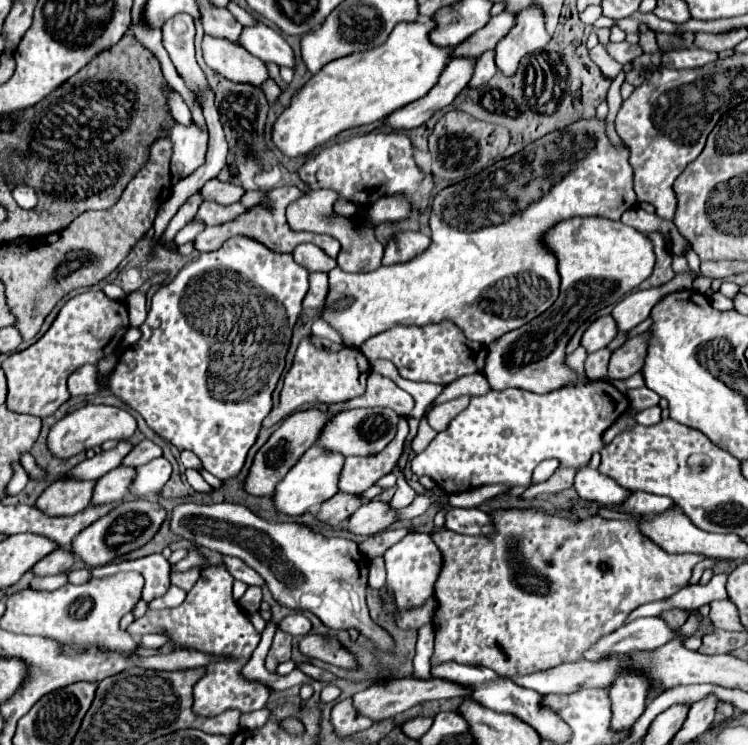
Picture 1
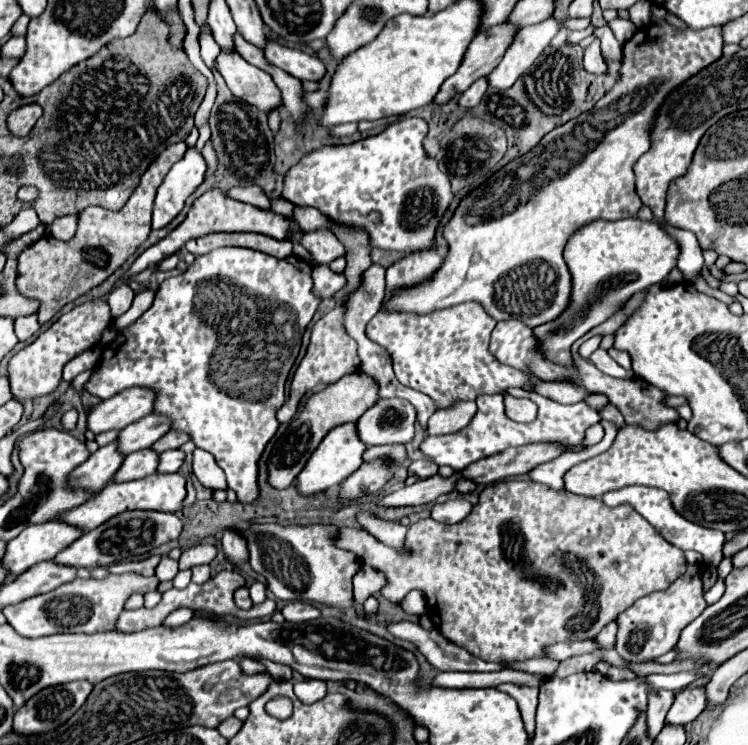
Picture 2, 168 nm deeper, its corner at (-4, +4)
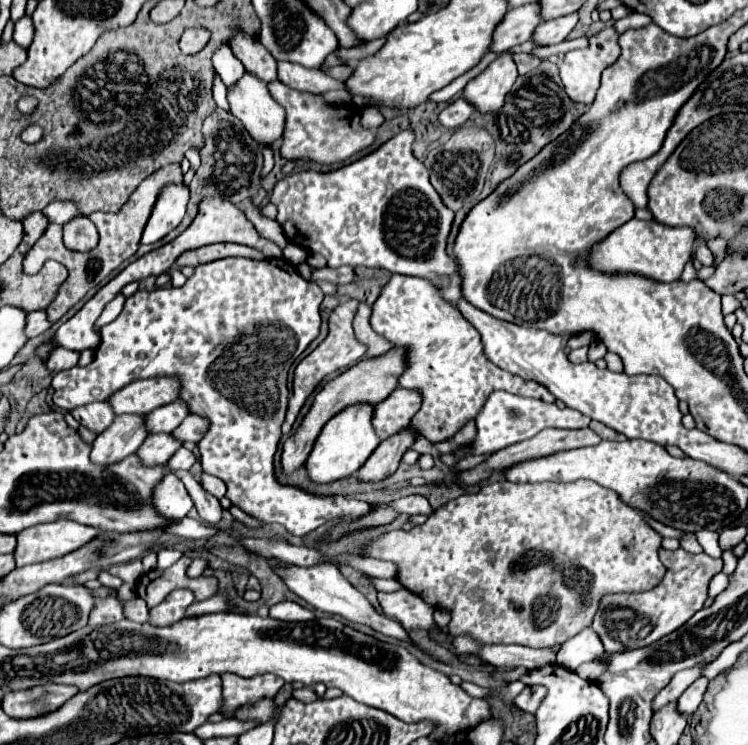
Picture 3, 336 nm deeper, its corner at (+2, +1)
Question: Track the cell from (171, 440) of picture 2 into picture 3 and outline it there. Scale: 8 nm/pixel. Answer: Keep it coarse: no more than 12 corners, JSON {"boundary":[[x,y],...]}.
{"boundary":[[188,415],[172,437],[180,443],[198,441],[206,419]]}

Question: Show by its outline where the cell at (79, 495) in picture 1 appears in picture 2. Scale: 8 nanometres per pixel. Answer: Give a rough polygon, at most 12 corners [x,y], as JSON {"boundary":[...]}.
{"boundary":[[112,444],[72,472],[74,488],[100,492],[124,458]]}

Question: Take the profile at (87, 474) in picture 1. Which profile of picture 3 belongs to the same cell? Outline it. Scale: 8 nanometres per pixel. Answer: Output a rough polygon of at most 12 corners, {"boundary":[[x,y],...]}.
{"boundary":[[182,401],[146,415],[150,435],[172,433],[186,415]]}

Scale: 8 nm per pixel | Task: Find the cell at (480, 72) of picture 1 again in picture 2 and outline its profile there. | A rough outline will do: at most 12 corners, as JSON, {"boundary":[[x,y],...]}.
{"boundary":[[486,78],[460,94],[458,106],[472,110],[480,104],[486,88]]}

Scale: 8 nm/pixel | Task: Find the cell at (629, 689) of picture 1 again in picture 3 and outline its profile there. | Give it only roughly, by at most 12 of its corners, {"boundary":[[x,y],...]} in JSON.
{"boundary":[[660,549],[654,591],[608,595],[592,629],[608,653],[648,647],[708,597],[722,559]]}

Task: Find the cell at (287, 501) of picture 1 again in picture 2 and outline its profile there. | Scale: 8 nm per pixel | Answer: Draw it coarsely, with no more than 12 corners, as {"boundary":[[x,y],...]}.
{"boundary":[[356,422],[332,428],[298,474],[300,494],[324,492],[360,468]]}

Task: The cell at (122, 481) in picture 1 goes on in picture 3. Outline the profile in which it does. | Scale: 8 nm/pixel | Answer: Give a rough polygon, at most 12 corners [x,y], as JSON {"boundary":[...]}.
{"boundary":[[148,435],[136,455],[144,467],[164,465],[180,443]]}

